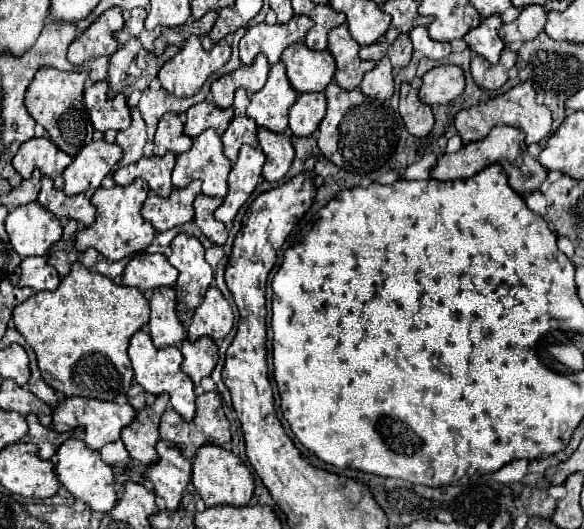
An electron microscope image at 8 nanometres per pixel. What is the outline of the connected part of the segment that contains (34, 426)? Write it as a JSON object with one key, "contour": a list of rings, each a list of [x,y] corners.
{"contour":[[[33,414],[27,416],[27,424],[29,424],[29,432],[27,432],[27,436],[25,436],[23,440],[25,440],[25,442],[33,442],[33,444],[39,448],[41,460],[49,460],[49,458],[57,452],[57,448],[59,448],[65,440],[73,438],[73,434],[75,434],[75,432],[59,434],[59,432],[55,432],[55,430],[51,430],[51,428],[45,428],[45,426],[41,426],[41,422],[37,420],[37,416],[33,416]]]}

